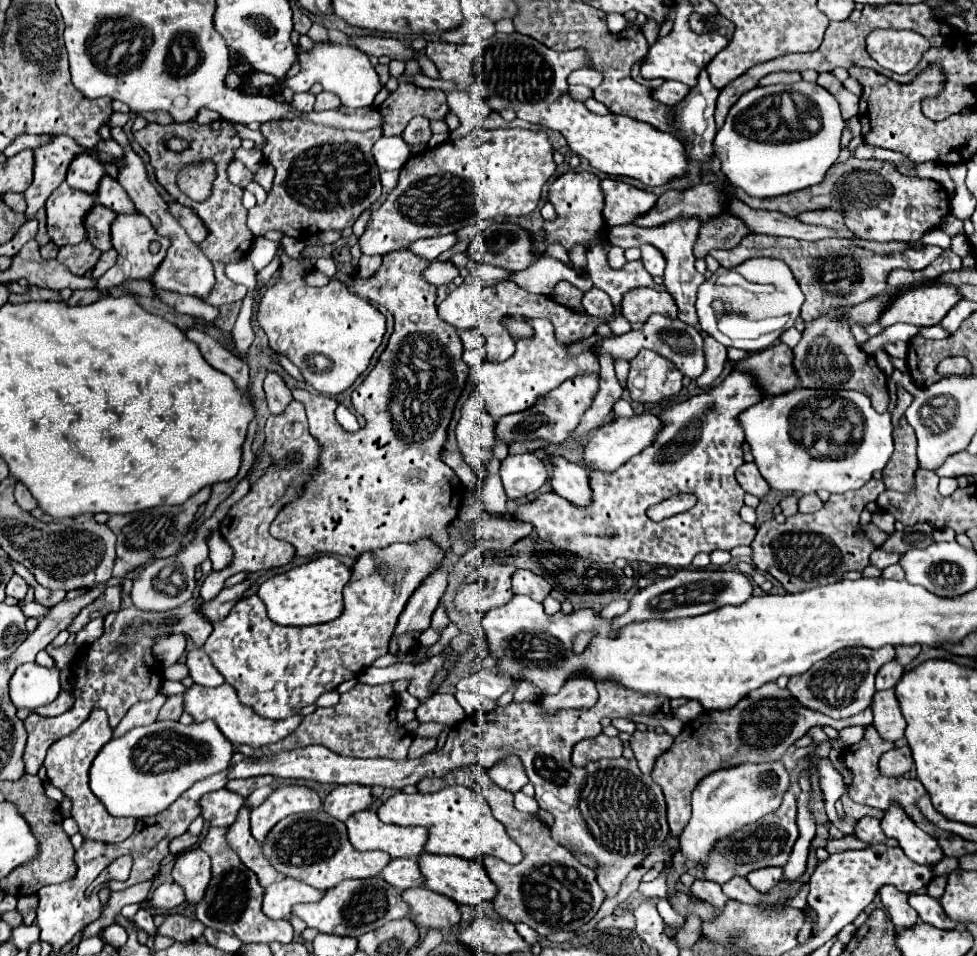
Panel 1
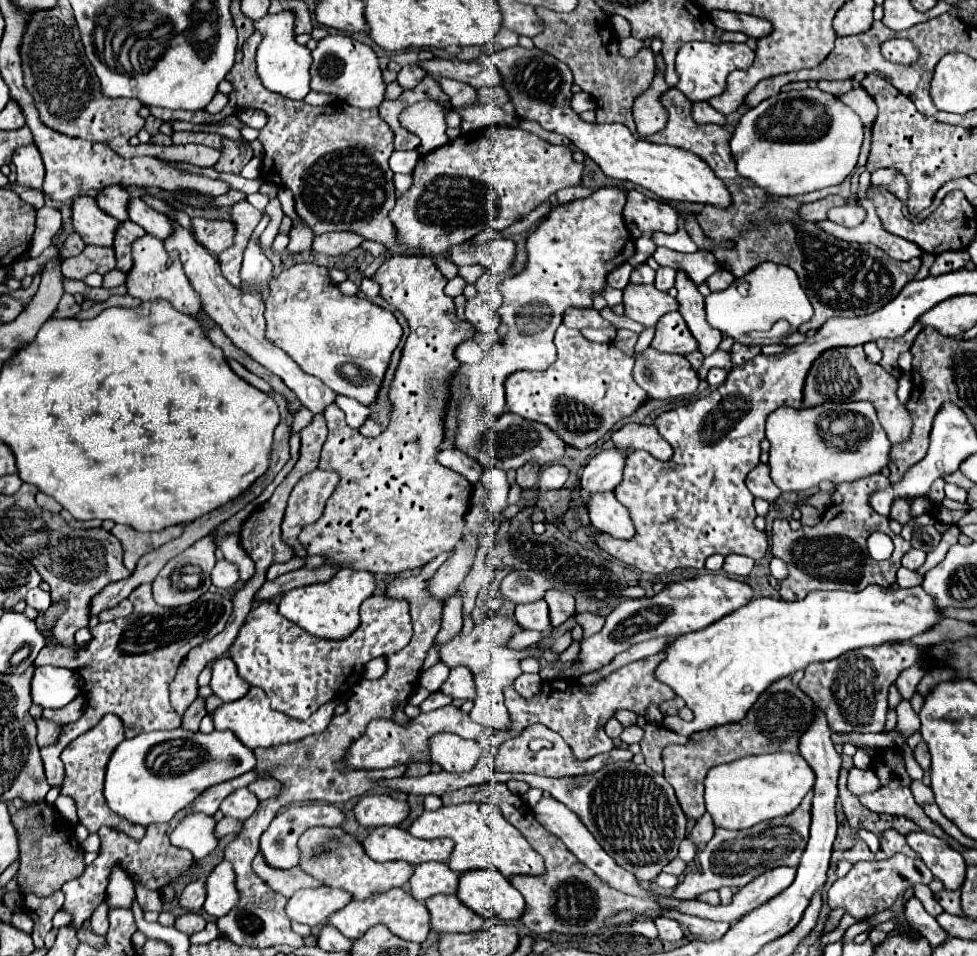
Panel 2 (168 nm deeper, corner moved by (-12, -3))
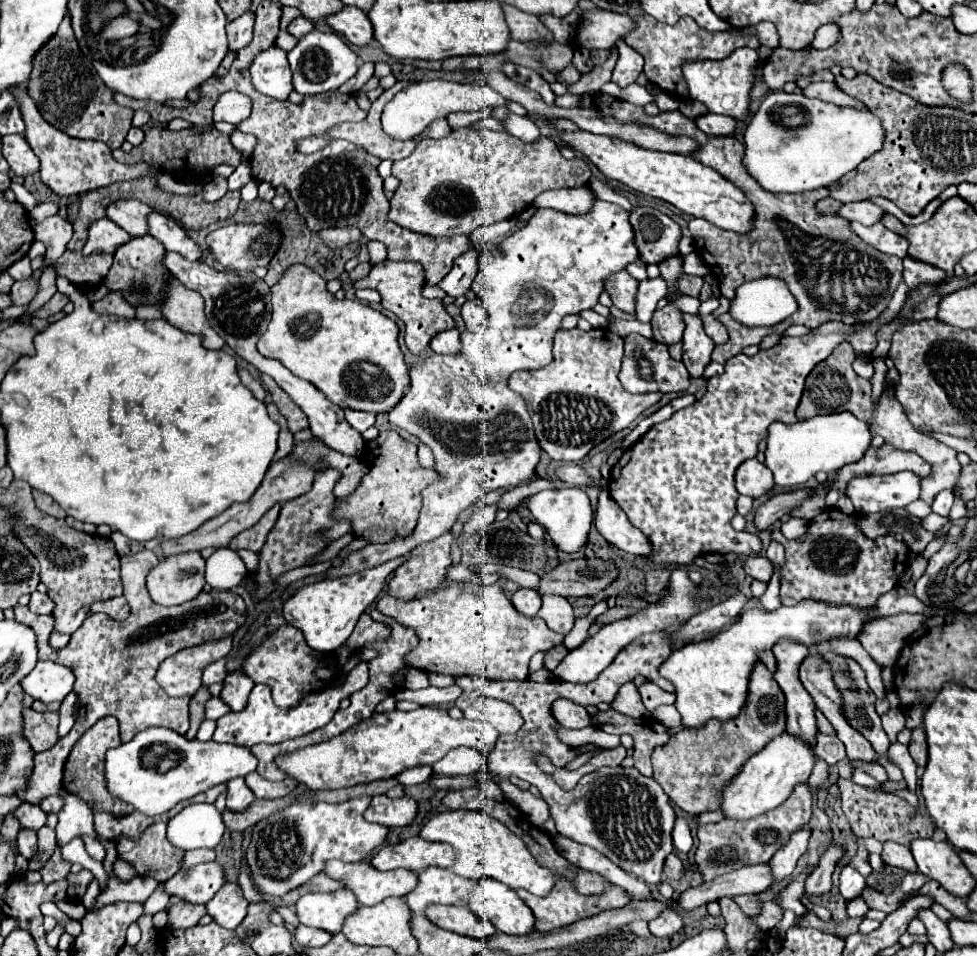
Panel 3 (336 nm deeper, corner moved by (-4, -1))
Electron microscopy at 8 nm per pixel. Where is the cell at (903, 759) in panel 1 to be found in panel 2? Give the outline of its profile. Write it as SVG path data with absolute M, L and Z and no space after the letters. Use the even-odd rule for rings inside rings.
M920 742L916 748L914 748L914 760L920 764L922 770L928 770L930 768L930 754L928 754L928 748L924 742Z

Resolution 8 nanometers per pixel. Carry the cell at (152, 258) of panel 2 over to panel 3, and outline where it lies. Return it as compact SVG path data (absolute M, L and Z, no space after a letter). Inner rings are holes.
M176 278L170 280L168 284L168 294L166 294L166 304L162 306L164 316L172 326L178 330L184 330L188 334L198 334L202 336L202 344L208 350L220 350L226 342L210 328L208 318L204 314L204 300L200 294L194 294L192 290L180 286Z

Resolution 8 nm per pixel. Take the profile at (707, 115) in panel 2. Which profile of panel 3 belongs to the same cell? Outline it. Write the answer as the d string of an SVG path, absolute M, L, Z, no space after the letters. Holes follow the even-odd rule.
M722 114L698 116L694 122L708 136L734 136L736 132L736 120Z

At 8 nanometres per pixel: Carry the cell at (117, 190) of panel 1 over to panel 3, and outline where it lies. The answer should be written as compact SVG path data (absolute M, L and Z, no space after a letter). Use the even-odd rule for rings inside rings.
M154 212L152 216L148 216L148 226L150 226L150 234L156 240L160 240L166 250L176 252L176 254L184 256L190 262L202 260L204 254L202 254L200 246L172 218L168 218L168 216L160 214L160 212Z

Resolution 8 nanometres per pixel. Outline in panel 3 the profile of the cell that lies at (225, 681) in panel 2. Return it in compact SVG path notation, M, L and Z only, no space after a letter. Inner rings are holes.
M232 672L228 674L228 678L224 680L224 690L220 694L220 698L234 710L234 712L240 712L246 708L248 704L248 694L250 690L254 688L254 682L242 674L242 672Z

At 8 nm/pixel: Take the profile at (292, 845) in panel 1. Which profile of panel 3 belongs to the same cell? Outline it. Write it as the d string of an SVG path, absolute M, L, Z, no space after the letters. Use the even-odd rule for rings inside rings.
M332 860L324 872L334 880L344 882L344 886L356 894L362 906L374 906L390 896L404 898L418 886L418 874L412 870L380 872L368 862L348 864L342 860Z

